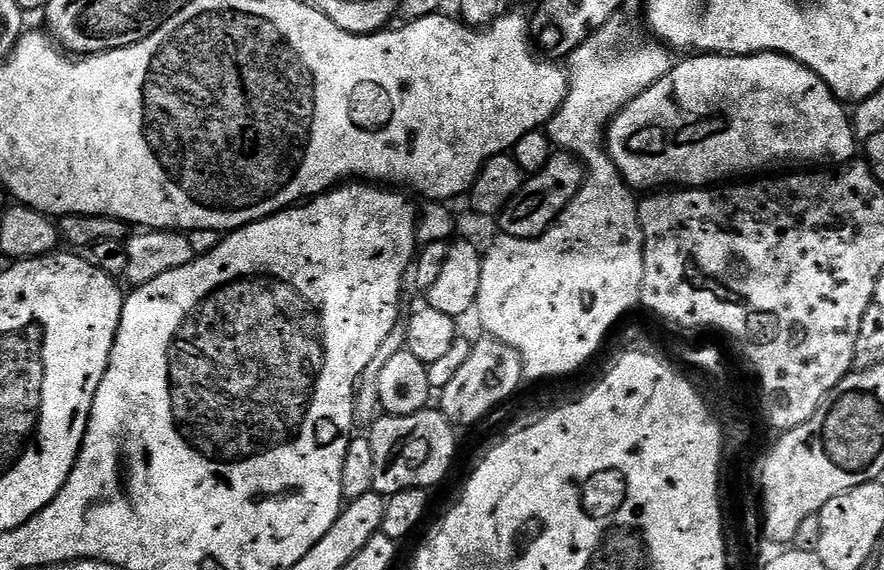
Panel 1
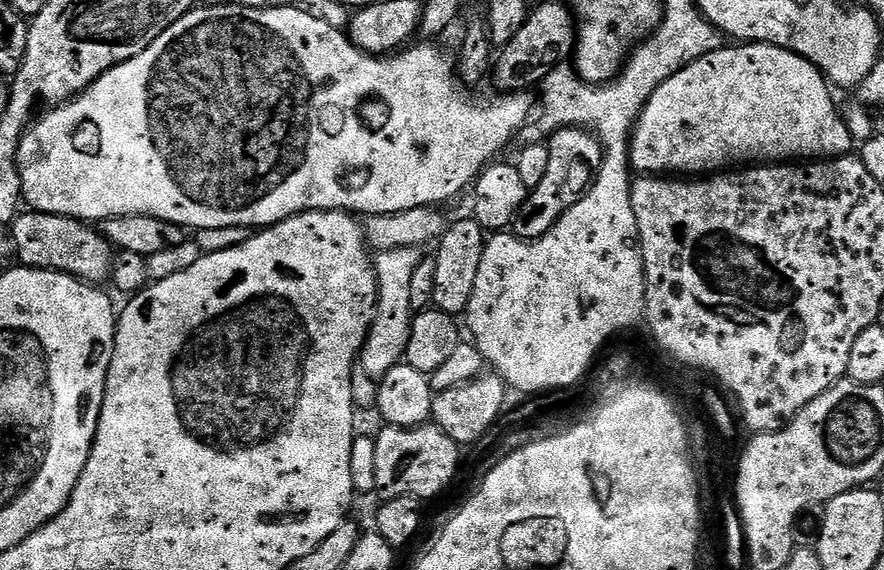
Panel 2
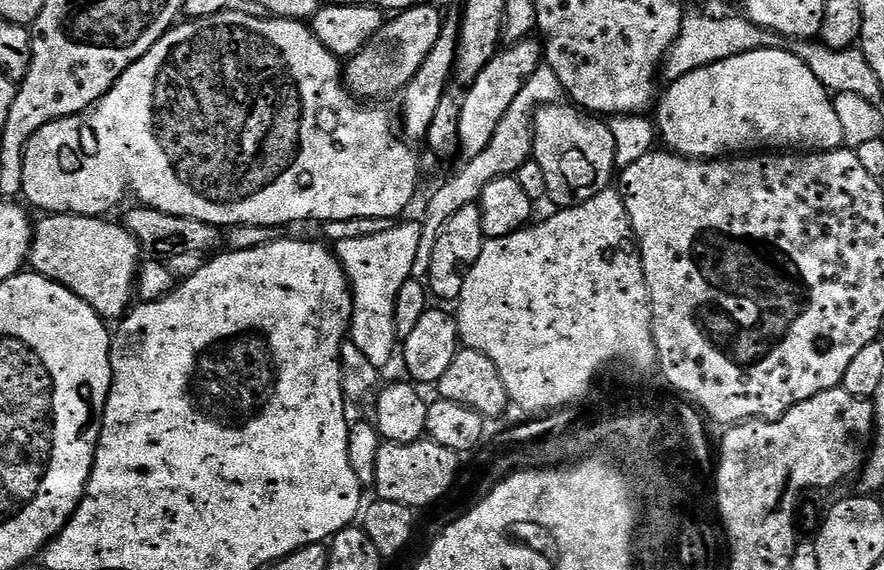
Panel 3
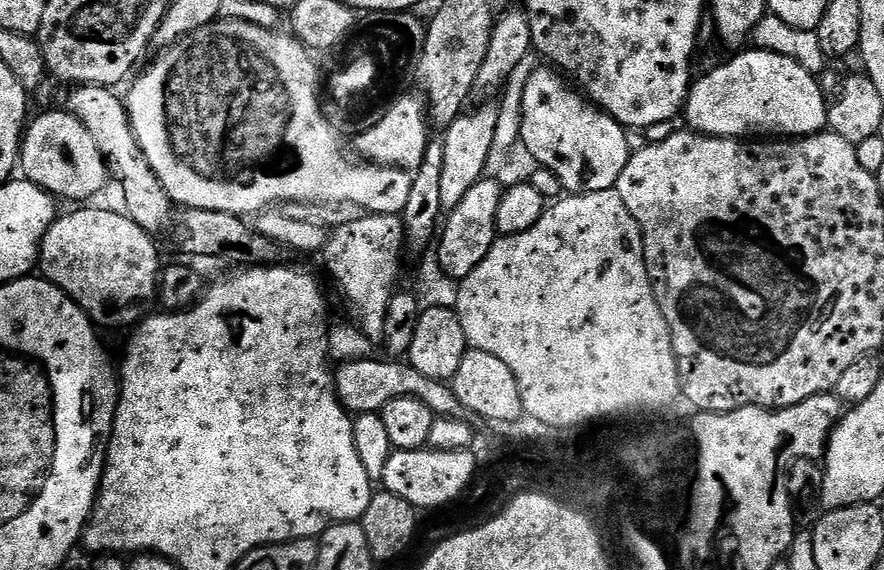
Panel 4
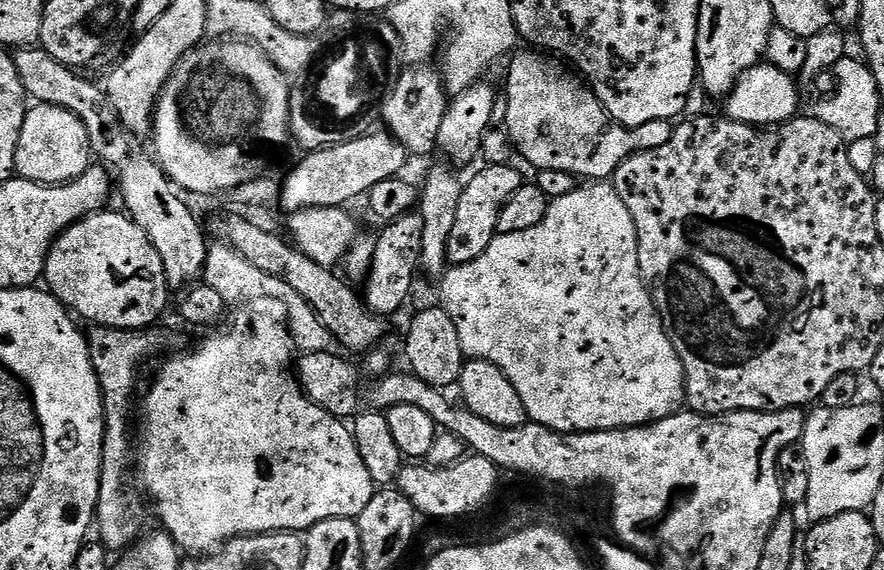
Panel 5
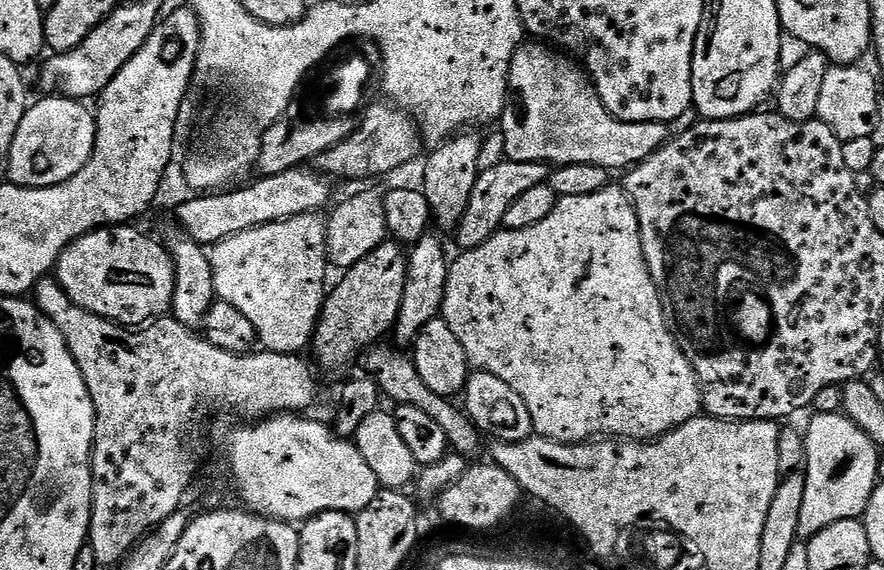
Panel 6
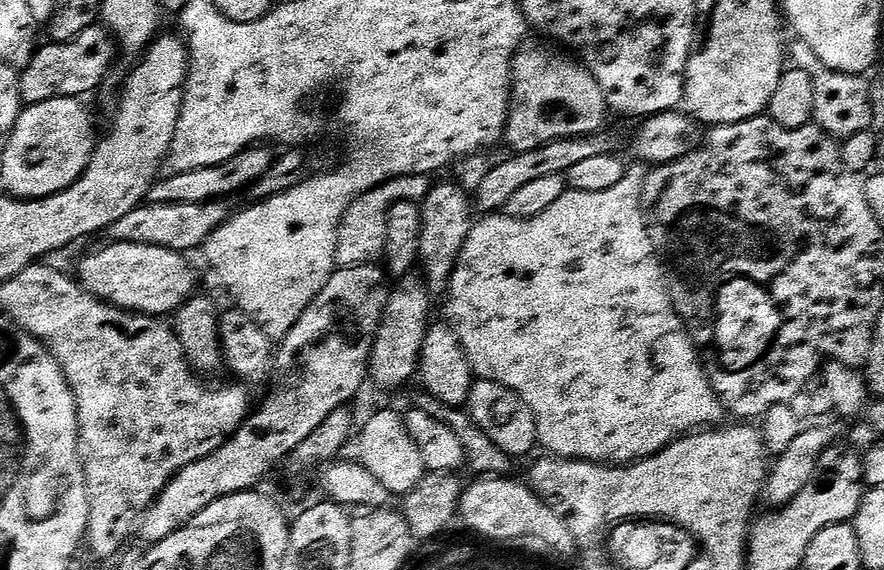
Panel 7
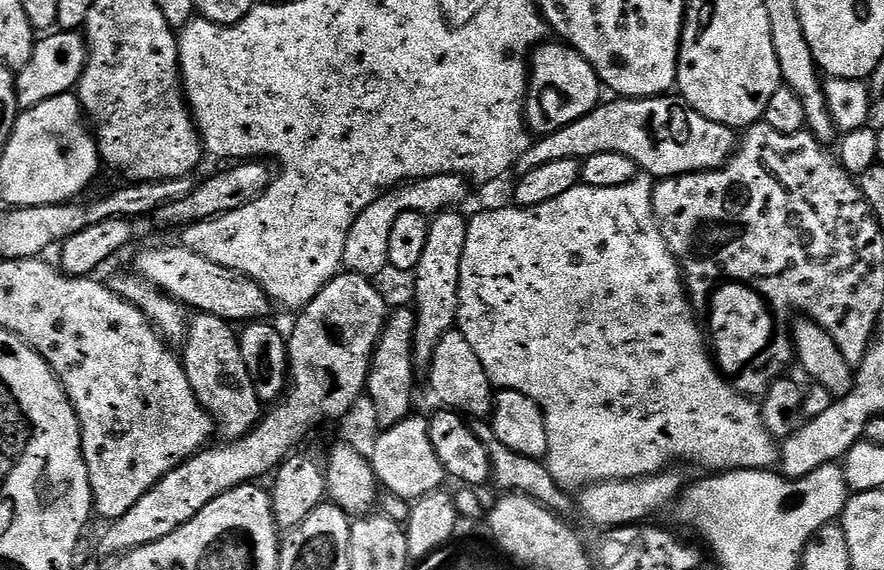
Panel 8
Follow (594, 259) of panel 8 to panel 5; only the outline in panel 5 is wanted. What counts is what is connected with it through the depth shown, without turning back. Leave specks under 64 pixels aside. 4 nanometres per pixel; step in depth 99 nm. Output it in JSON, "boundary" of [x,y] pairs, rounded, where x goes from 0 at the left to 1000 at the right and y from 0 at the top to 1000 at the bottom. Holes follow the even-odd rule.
{"boundary":[[[665,358],[652,372],[652,400],[656,407],[629,407],[629,372],[621,368],[614,389],[604,396],[604,404],[561,412],[551,439],[536,460],[508,468],[497,493],[498,519],[502,525],[500,539],[505,551],[509,551],[514,572],[518,572],[518,600],[523,600],[526,626],[549,632],[568,647],[572,663],[577,663],[577,677],[586,684],[586,698],[590,698],[590,712],[601,742],[612,744],[628,758],[686,758],[690,751],[723,751],[725,744],[739,744],[741,737],[761,730],[770,721],[775,707],[774,637],[758,600],[756,582],[747,563],[747,549],[738,528],[738,514],[724,481],[722,411],[717,404],[688,407],[696,393],[709,402],[714,389],[710,372],[698,368],[693,379],[683,379],[676,360]]]}

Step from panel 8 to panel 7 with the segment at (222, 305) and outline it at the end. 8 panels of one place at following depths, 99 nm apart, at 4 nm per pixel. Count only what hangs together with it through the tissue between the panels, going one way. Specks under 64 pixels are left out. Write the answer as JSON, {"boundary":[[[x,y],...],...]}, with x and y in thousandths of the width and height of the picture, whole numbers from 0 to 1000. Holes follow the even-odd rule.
{"boundary":[[[122,425],[114,442],[104,442],[90,463],[88,489],[105,519],[130,533],[132,540],[143,540],[146,547],[157,547],[165,554],[189,556],[198,551],[223,511],[222,477],[213,465],[214,451],[206,442],[191,435],[180,435],[169,428],[138,428]]]}

